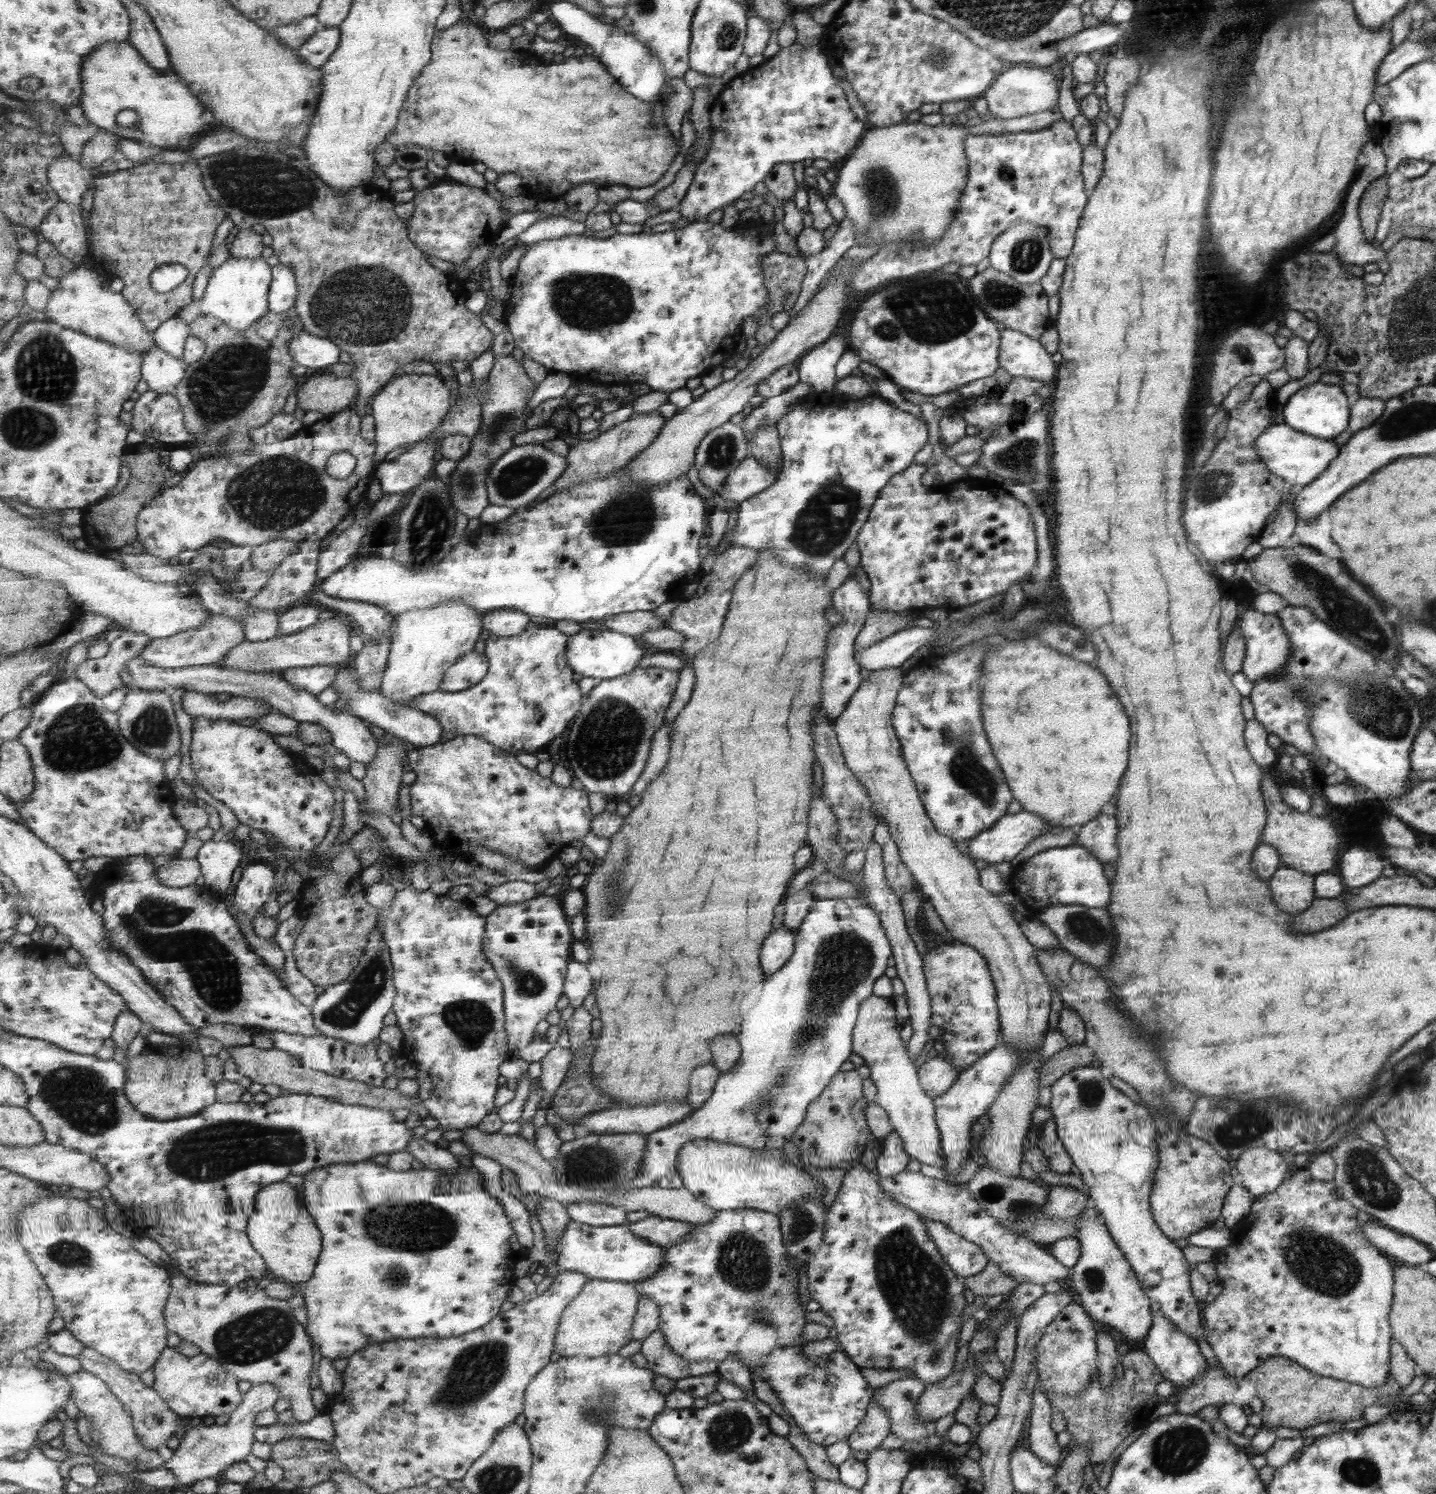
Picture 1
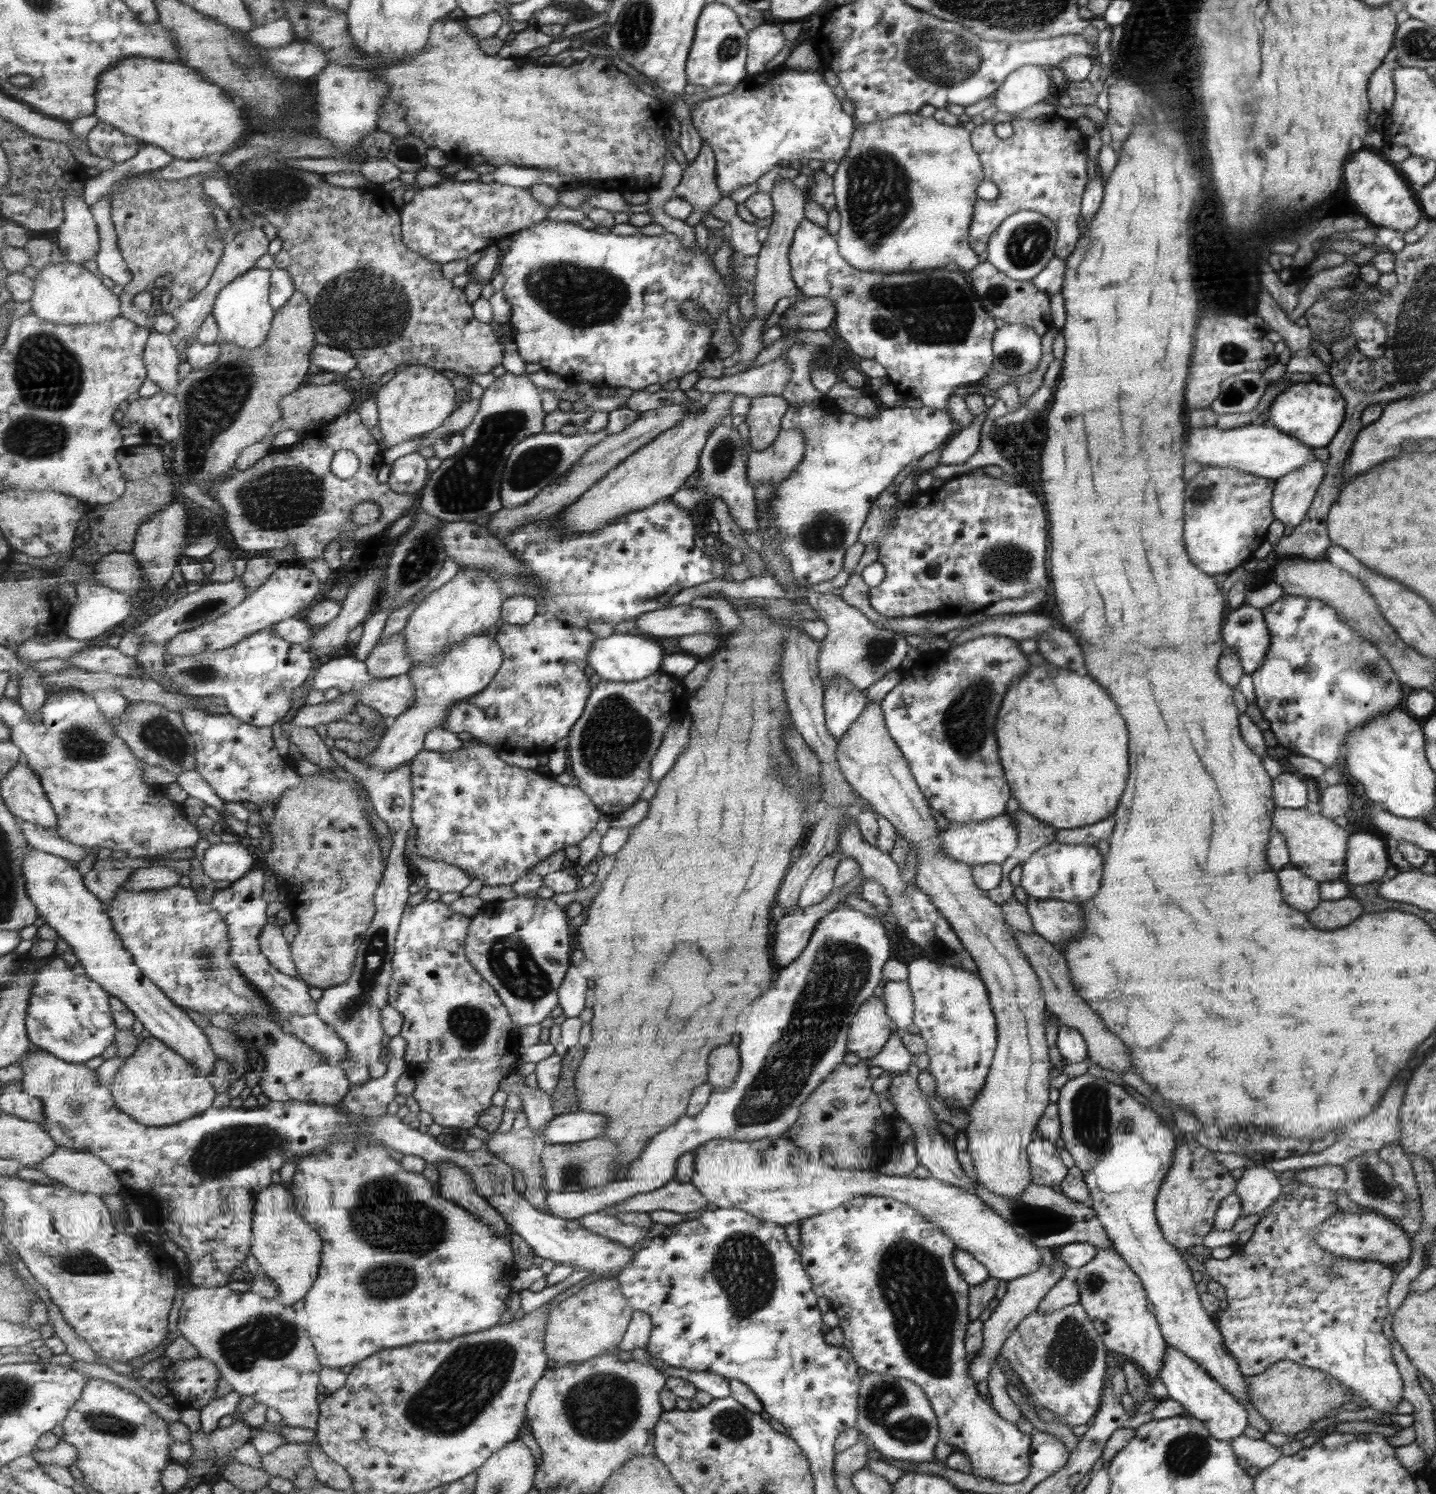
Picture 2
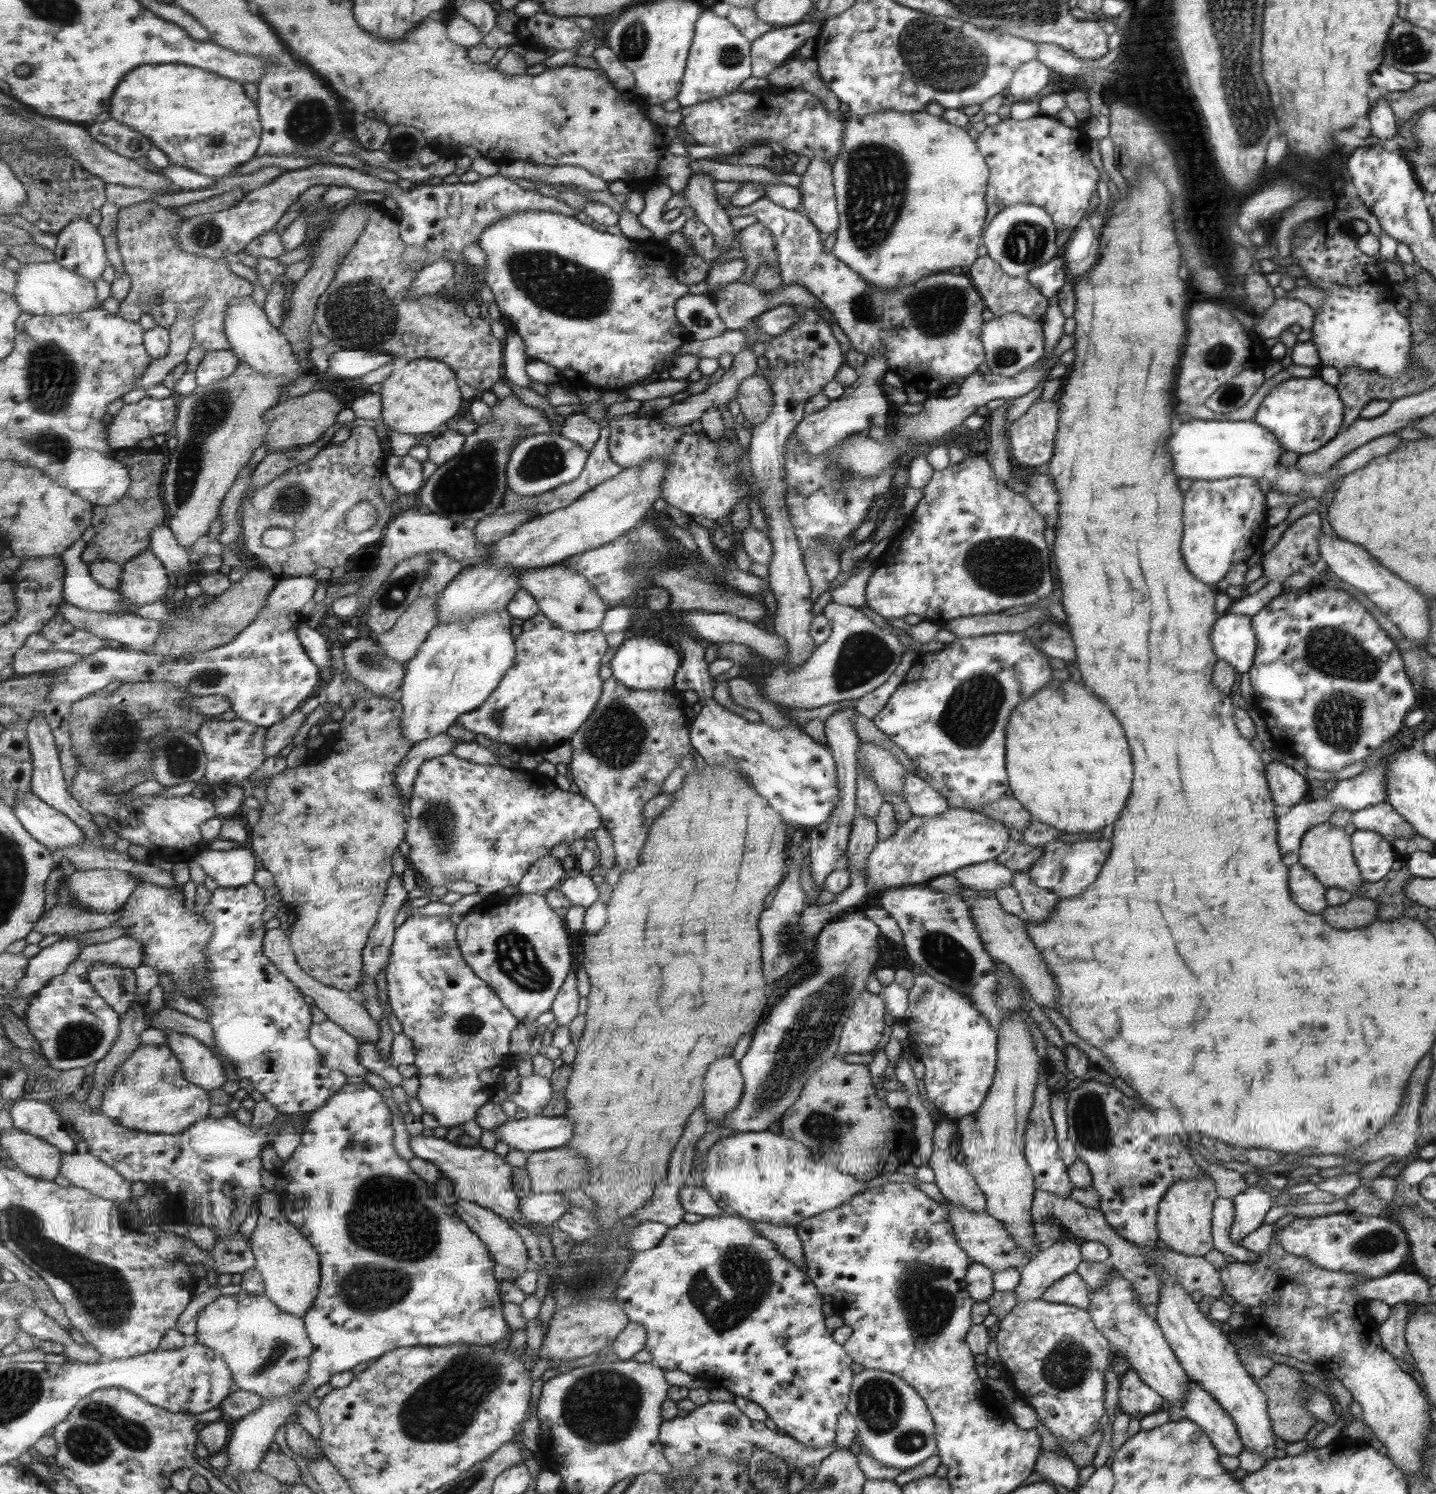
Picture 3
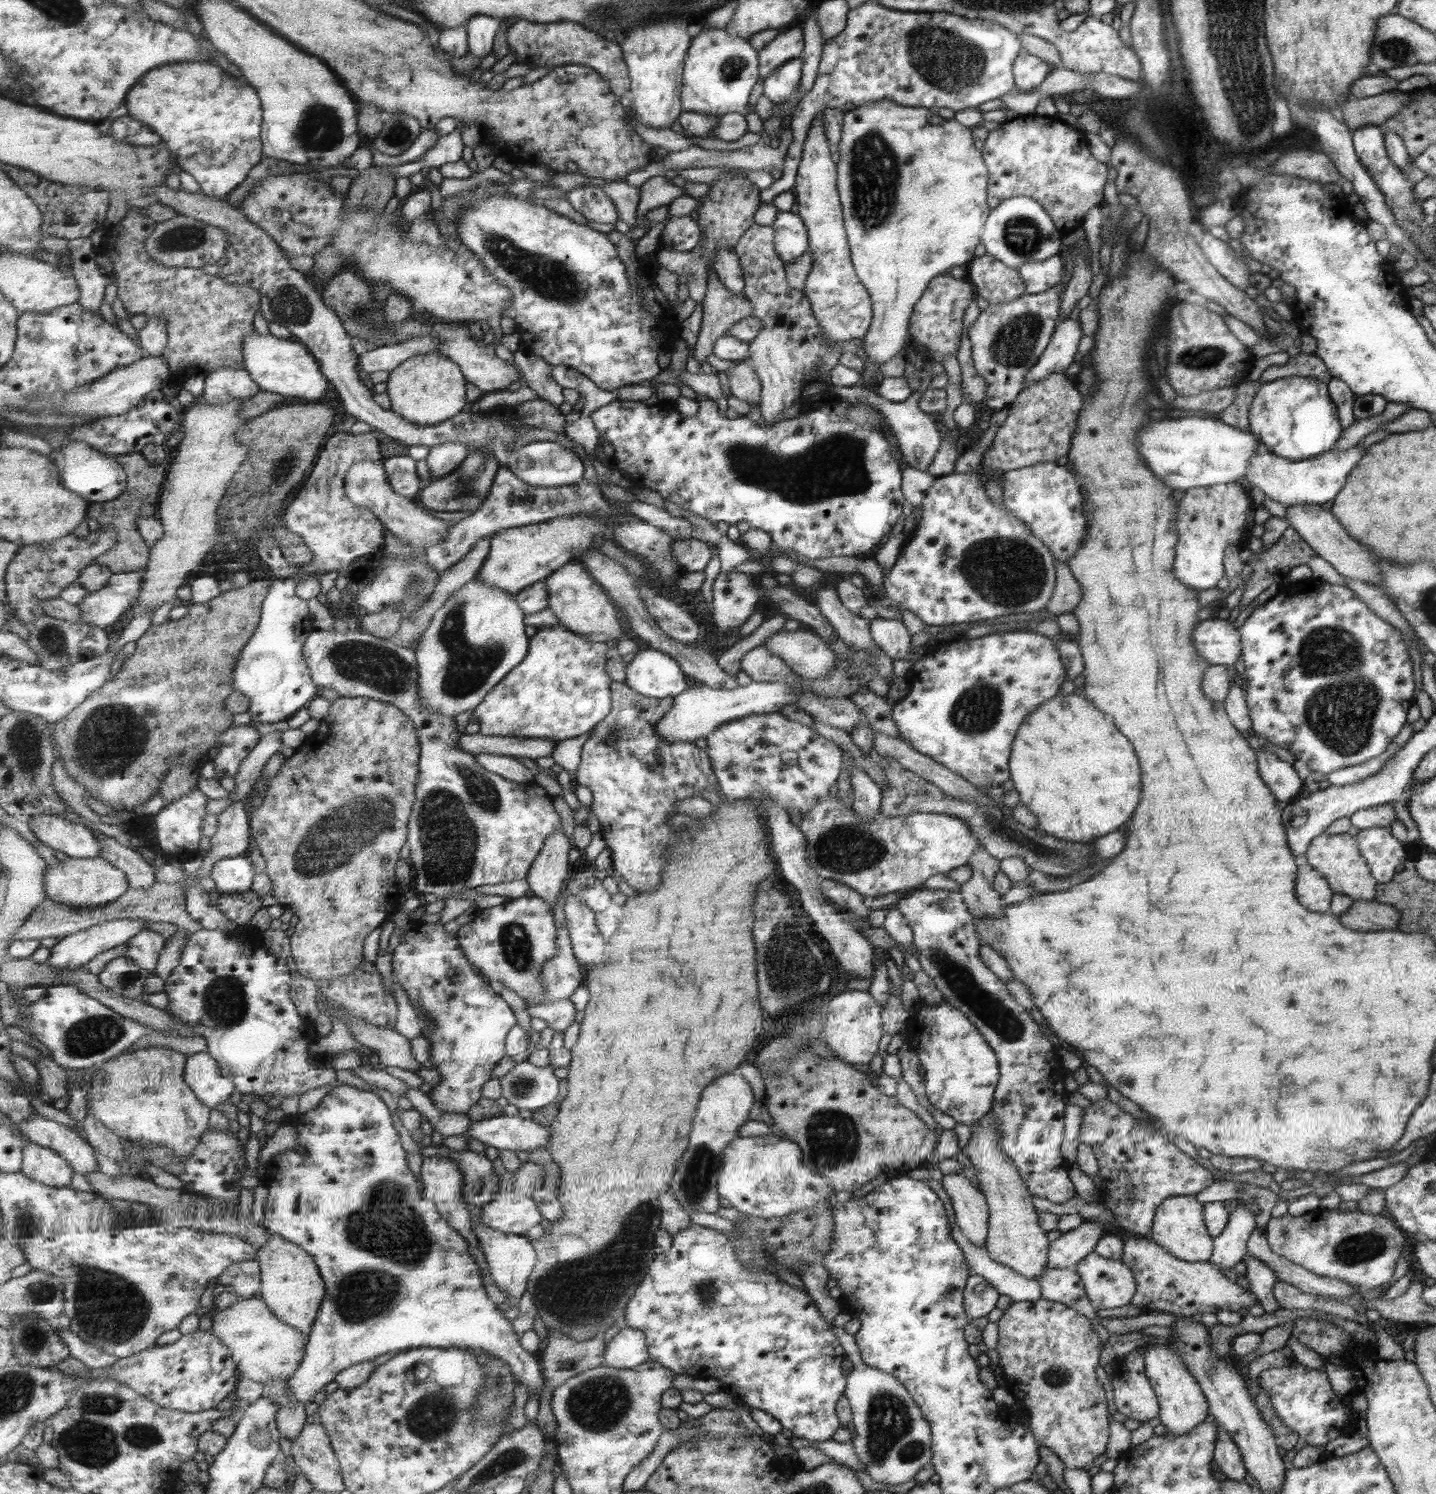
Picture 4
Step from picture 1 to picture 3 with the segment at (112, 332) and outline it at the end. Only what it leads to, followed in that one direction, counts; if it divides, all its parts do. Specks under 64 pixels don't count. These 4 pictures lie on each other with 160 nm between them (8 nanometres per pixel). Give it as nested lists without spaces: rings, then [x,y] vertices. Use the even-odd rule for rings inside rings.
[[[56,260],[33,264],[21,263],[15,272],[18,274],[19,284],[14,295],[25,313],[39,314],[39,316],[65,316],[81,314],[101,306],[95,284],[87,277],[69,270]]]

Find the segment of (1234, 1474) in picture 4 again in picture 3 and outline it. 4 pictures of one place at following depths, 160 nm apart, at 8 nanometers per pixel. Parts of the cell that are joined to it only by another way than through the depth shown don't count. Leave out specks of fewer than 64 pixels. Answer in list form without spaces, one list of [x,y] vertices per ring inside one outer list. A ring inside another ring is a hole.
[[[1190,1382],[1182,1409],[1187,1420],[1202,1427],[1218,1454],[1237,1458],[1242,1453],[1242,1439],[1233,1419],[1202,1387]]]

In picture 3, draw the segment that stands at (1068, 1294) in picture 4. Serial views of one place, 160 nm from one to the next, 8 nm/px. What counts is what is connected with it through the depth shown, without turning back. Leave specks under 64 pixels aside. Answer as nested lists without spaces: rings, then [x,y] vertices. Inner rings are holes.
[[[1075,1271],[1054,1282],[1041,1296],[1047,1302],[1063,1303],[1087,1310],[1090,1304],[1090,1290]]]

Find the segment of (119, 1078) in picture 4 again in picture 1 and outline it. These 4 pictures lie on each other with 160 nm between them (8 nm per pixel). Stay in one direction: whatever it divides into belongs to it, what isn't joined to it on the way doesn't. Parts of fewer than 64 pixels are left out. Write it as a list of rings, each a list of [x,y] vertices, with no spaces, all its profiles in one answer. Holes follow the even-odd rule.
[[[146,1043],[143,1051],[129,1062],[128,1070],[127,1098],[135,1109],[152,1119],[166,1121],[195,1116],[218,1101],[216,1082],[206,1074],[206,1057],[187,1046]]]

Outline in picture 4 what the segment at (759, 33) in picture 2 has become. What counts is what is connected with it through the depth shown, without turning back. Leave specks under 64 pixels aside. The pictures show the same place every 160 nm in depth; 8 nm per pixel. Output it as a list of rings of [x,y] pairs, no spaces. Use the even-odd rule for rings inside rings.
[[[791,27],[786,31],[780,31],[771,42],[759,49],[759,74],[764,79],[784,62],[801,56],[802,48],[800,28]]]

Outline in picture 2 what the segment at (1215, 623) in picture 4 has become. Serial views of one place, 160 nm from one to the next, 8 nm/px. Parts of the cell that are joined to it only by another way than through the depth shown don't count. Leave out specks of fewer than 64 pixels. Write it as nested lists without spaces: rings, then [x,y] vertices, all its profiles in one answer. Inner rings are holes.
[[[1245,604],[1228,613],[1223,623],[1222,638],[1224,647],[1233,649],[1239,657],[1244,674],[1254,673],[1270,649],[1270,631],[1267,630],[1262,611]]]

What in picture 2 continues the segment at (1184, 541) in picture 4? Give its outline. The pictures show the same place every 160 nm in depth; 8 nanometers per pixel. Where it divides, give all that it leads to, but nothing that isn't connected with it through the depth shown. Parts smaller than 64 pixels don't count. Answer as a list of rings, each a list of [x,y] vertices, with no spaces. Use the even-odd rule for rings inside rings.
[[[1203,467],[1187,482],[1187,518],[1183,526],[1183,540],[1187,544],[1187,554],[1199,570],[1207,574],[1228,575],[1236,566],[1241,566],[1265,540],[1265,532],[1271,518],[1271,492],[1273,481],[1259,475],[1227,467]]]

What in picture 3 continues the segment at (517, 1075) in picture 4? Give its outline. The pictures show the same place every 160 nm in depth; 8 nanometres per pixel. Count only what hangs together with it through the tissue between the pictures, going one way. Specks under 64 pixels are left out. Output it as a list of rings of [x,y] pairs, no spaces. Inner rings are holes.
[[[533,1073],[529,1077],[520,1077],[518,1089],[509,1099],[517,1105],[518,1110],[543,1115],[553,1098],[553,1091],[550,1078]]]

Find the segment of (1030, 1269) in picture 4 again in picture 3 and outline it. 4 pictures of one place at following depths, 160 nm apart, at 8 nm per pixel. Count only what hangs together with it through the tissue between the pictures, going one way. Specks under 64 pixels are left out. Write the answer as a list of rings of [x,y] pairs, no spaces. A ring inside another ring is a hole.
[[[995,962],[995,975],[998,976],[997,1001],[1002,1012],[1000,1018],[1001,1029],[997,1034],[997,1060],[994,1070],[993,1082],[986,1093],[986,1098],[979,1109],[966,1117],[955,1120],[956,1130],[960,1132],[959,1147],[964,1154],[965,1166],[973,1174],[974,1181],[979,1190],[986,1195],[986,1211],[993,1218],[1003,1223],[1008,1235],[1014,1239],[1019,1248],[1028,1256],[1028,1260],[1037,1253],[1037,1245],[1034,1238],[1033,1221],[1031,1221],[1030,1206],[1034,1200],[1034,1175],[1030,1171],[1030,1165],[1026,1162],[1025,1136],[1026,1126],[1029,1122],[1030,1110],[1034,1106],[1034,1092],[1037,1089],[1037,1078],[1041,1072],[1041,1059],[1038,1057],[1037,1047],[1031,1038],[1026,1022],[1022,1018],[1022,1006],[1024,998],[1020,990],[1013,986],[1015,977],[1007,976],[1011,972],[1003,972],[999,969],[999,962]]]

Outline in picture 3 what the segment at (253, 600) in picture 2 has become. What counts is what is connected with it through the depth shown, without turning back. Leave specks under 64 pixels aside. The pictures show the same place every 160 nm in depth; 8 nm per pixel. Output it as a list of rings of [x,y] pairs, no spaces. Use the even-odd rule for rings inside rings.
[[[310,576],[279,579],[268,594],[268,604],[261,613],[265,610],[273,614],[303,610],[303,606],[313,600],[317,583],[319,580]]]

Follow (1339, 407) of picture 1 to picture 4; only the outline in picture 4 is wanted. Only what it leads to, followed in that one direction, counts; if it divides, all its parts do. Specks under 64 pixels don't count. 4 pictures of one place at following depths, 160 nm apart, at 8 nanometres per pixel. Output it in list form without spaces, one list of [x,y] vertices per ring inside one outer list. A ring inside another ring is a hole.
[[[1287,376],[1260,385],[1248,408],[1249,434],[1263,444],[1263,450],[1302,461],[1331,451],[1341,432],[1335,404],[1327,396],[1323,382],[1301,376]]]

